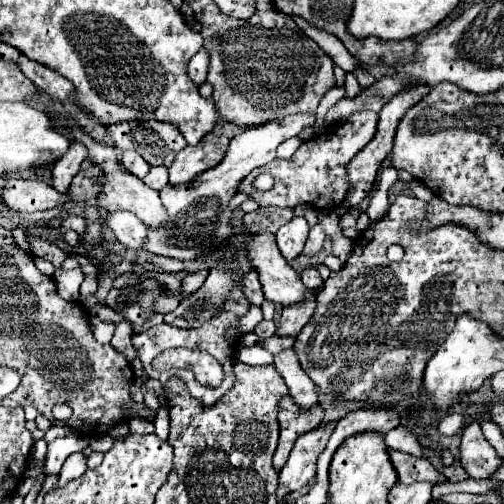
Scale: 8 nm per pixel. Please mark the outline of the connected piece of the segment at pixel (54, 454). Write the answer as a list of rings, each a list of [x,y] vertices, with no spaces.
[[[68,434],[64,438],[56,438],[54,442],[50,442],[48,446],[48,454],[46,454],[46,466],[44,466],[44,474],[60,474],[60,468],[64,464],[64,460],[74,454],[74,452],[82,452],[88,446],[88,440],[82,438],[80,434]]]

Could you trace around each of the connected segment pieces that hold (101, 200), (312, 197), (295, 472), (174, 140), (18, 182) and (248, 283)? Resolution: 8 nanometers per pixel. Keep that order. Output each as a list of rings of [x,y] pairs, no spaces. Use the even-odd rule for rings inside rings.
[[[74,128],[70,132],[70,138],[76,140],[76,142],[82,142],[88,146],[88,158],[98,164],[102,170],[104,170],[104,176],[106,176],[106,182],[104,182],[104,188],[98,196],[98,206],[106,208],[108,212],[132,212],[136,214],[146,226],[150,228],[162,228],[166,222],[168,222],[168,214],[166,214],[166,208],[162,206],[162,200],[160,200],[160,194],[156,190],[152,190],[150,186],[146,186],[140,178],[136,178],[134,174],[122,170],[118,166],[118,160],[116,160],[116,150],[108,144],[98,144],[94,142],[86,132],[80,132],[78,128]]]
[[[360,112],[360,114],[350,116],[340,126],[332,126],[332,130],[326,130],[324,134],[318,134],[318,136],[302,142],[290,160],[274,158],[270,164],[254,168],[240,182],[238,192],[248,194],[260,206],[294,208],[298,204],[314,204],[316,208],[324,208],[324,210],[338,208],[348,190],[346,164],[372,140],[372,136],[376,132],[376,122],[378,122],[378,114],[374,114],[374,112]],[[262,172],[268,172],[270,176],[274,176],[274,188],[270,192],[258,192],[252,188],[254,178]]]
[[[326,424],[300,436],[288,456],[286,466],[278,472],[278,480],[292,492],[308,486],[316,472],[316,460],[320,452],[326,448],[326,442],[334,430],[334,424]]]
[[[130,120],[130,122],[116,122],[116,124],[108,124],[106,126],[106,134],[108,138],[112,140],[114,148],[118,148],[120,152],[126,152],[126,150],[134,150],[138,152],[140,156],[144,156],[144,160],[148,160],[150,166],[158,166],[158,164],[164,164],[168,160],[168,166],[170,166],[170,160],[174,160],[174,156],[186,146],[186,140],[184,136],[180,134],[180,130],[174,126],[174,124],[168,124],[168,122],[158,122],[158,120],[148,120],[148,122],[140,122],[140,120]]]
[[[8,178],[2,188],[4,204],[16,212],[36,212],[61,207],[70,202],[68,192],[60,194],[56,188],[40,180],[30,178]]]
[[[250,270],[244,278],[242,278],[242,290],[248,298],[250,304],[254,306],[260,306],[264,302],[264,292],[262,292],[262,284],[258,280],[258,272],[256,270]]]

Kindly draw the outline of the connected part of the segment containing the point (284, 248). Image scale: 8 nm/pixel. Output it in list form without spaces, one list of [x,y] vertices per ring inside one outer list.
[[[294,216],[288,224],[284,224],[276,232],[276,244],[286,260],[292,260],[302,252],[308,232],[310,232],[310,224],[306,222],[306,218],[298,218],[298,216]]]

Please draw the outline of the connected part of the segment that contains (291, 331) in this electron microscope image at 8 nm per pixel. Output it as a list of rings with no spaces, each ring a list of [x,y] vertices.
[[[310,290],[310,296],[306,296],[306,304],[298,304],[298,308],[284,308],[280,316],[280,324],[276,328],[274,336],[298,336],[304,324],[314,314],[314,292]]]

